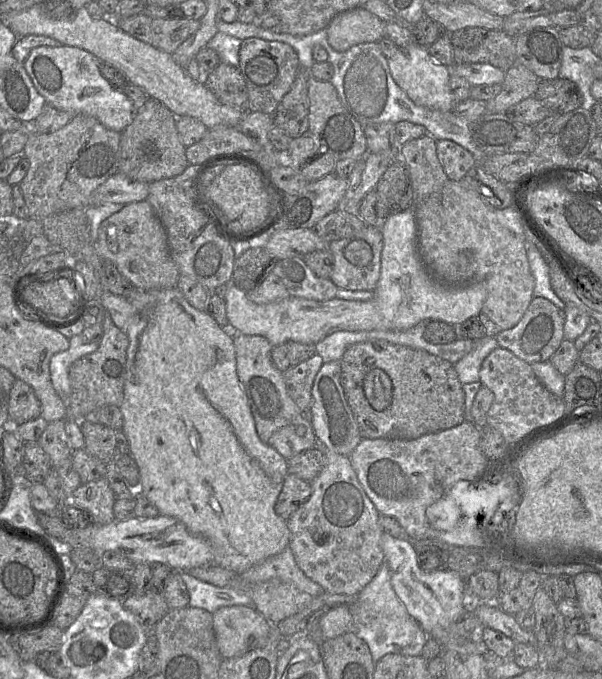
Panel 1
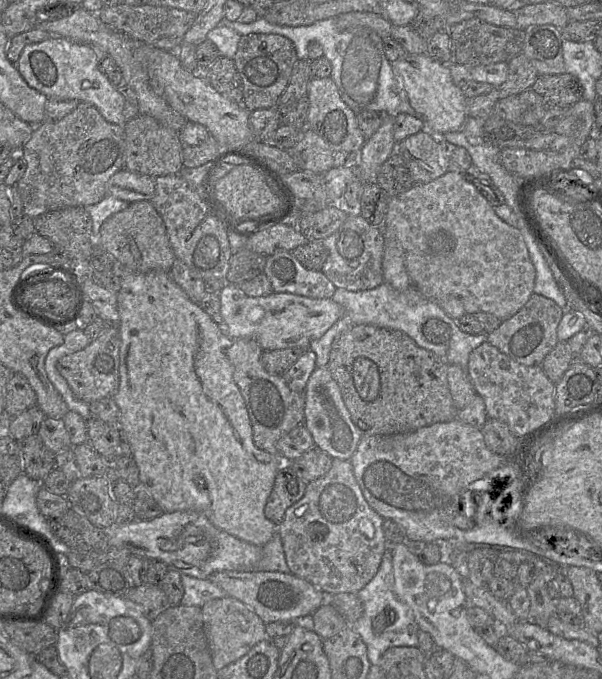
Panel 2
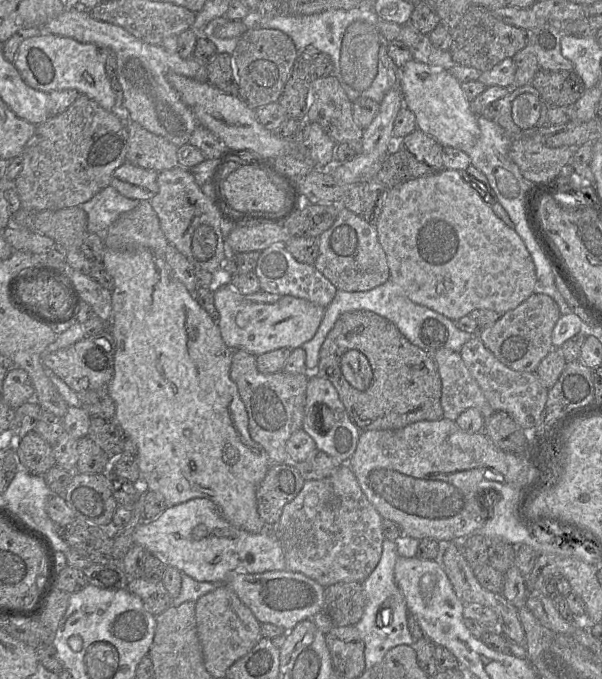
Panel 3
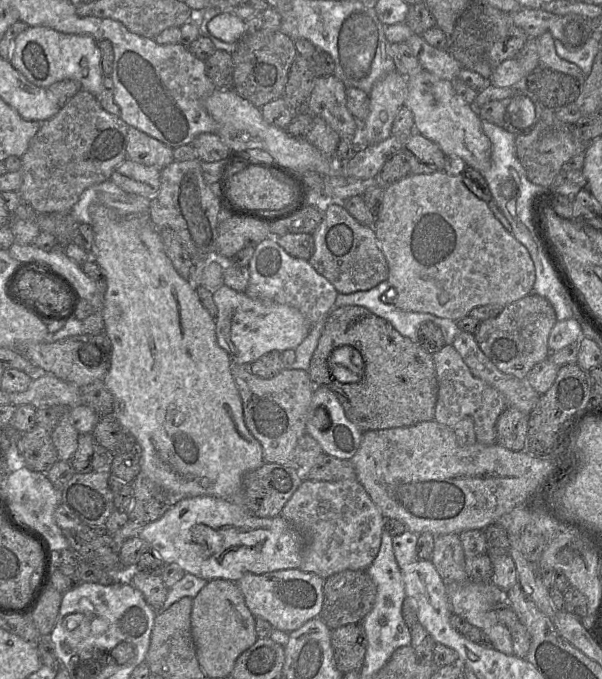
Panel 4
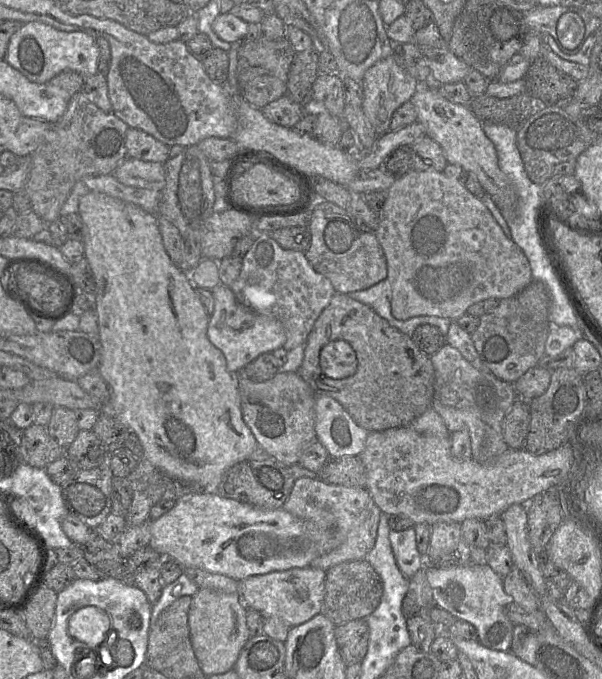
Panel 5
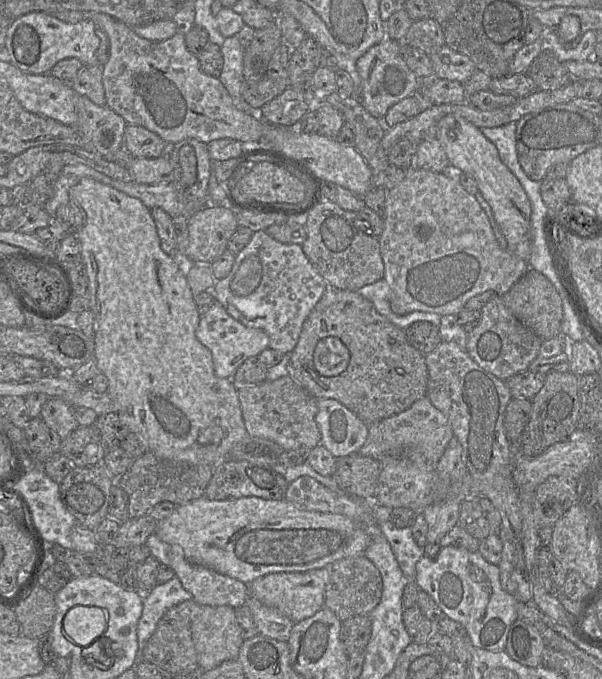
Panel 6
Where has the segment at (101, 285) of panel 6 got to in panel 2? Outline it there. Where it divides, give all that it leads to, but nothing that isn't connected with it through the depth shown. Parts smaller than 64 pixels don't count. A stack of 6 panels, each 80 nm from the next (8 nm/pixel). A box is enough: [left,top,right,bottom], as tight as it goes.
[112,260,284,547]

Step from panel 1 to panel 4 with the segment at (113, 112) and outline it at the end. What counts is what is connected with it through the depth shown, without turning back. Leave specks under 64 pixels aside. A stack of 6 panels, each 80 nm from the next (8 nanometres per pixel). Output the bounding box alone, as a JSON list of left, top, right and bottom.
[10,26,103,95]

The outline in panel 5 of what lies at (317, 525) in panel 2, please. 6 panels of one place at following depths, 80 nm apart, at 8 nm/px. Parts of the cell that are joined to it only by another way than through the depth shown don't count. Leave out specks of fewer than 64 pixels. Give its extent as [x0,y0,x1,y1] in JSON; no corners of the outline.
[282,477,382,571]

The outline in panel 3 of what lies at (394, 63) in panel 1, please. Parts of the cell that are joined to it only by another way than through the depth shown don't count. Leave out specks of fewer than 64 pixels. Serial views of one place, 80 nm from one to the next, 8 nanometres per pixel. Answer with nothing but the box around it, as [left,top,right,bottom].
[399,59,480,152]

